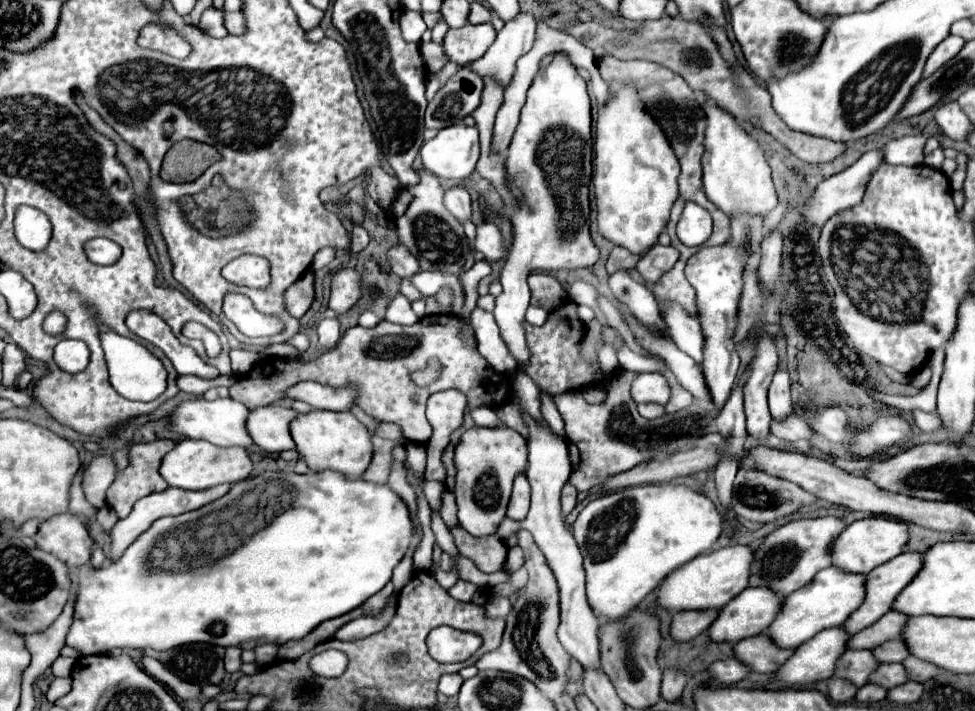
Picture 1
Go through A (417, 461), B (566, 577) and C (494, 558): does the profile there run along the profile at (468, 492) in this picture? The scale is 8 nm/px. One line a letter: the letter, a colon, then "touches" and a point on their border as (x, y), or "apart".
A: apart
B: touches (527, 455)
C: touches (473, 535)

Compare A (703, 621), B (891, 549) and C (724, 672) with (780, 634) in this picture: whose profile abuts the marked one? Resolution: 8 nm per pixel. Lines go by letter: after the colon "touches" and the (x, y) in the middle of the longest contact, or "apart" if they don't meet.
A: apart
B: touches (848, 571)
C: apart

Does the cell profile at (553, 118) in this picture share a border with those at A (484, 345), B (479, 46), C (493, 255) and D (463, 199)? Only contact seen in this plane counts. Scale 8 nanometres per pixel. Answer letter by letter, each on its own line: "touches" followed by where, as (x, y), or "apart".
A: touches (505, 341)
B: apart
C: touches (507, 254)
D: apart

